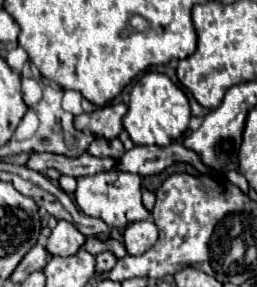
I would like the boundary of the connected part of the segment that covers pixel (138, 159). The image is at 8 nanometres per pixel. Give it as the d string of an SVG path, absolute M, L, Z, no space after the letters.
M172 143L168 147L134 145L130 151L124 151L118 159L120 159L120 167L116 167L116 171L128 171L138 175L158 175L164 167L182 159L192 167L196 167L202 175L212 177L212 171L208 171L208 167L200 163L200 155L196 155L192 149L186 149L180 143Z

